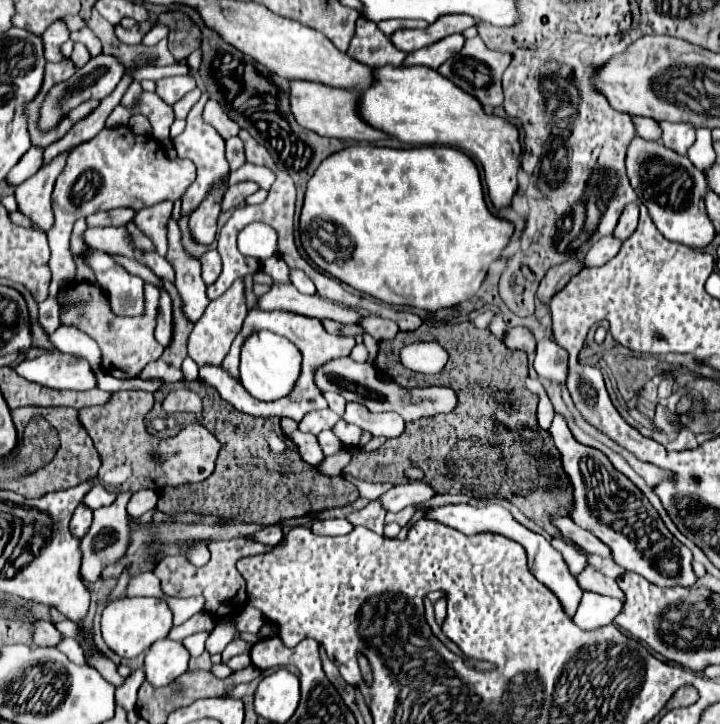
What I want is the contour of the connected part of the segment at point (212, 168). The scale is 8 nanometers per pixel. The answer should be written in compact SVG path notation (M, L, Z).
M203 93L194 105L194 108L192 108L192 112L188 114L188 118L186 118L186 122L188 122L186 124L186 130L180 136L174 138L174 148L176 148L178 156L192 160L196 164L196 170L198 170L196 180L188 186L188 190L182 196L182 214L188 214L188 212L196 210L198 208L198 202L202 202L202 198L210 192L210 186L218 184L218 180L222 180L224 176L230 174L228 162L224 158L224 140L222 140L222 136L210 124L206 124L202 120L202 108L204 109L208 100L208 94Z

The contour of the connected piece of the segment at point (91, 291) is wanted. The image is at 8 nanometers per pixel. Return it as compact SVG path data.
M74 282L68 288L62 288L56 296L60 310L60 324L76 326L88 334L102 350L102 370L118 380L138 378L144 366L152 360L158 360L164 352L154 338L154 318L158 316L158 288L154 284L144 284L144 312L142 316L116 316L110 308L108 296L90 282Z

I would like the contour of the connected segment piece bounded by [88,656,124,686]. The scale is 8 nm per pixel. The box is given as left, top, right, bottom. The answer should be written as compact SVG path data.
M106 656L104 658L90 658L88 660L100 674L104 674L104 678L114 684L114 686L122 686L124 684L124 678L116 672L116 664L112 660L108 660Z

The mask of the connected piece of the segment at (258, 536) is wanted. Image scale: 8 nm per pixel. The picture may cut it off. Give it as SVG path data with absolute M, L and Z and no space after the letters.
M280 524L266 526L266 528L262 528L260 532L256 532L252 538L254 538L254 540L258 540L258 542L262 542L262 544L276 546L276 542L280 542L280 540L282 540L282 526L280 526Z

